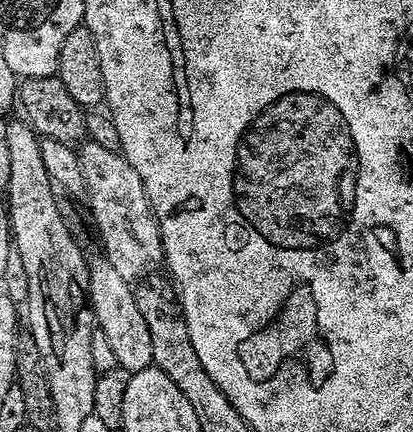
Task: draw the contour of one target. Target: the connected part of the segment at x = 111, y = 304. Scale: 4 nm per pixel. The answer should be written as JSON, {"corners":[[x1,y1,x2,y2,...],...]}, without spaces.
{"corners":[[105,254,90,255,88,270,90,286,88,288,88,302,90,310,94,312,97,330,104,333,115,354,117,366,131,373,142,371,153,364,152,336,148,333,148,324,144,321,139,307,136,306,134,287,112,269,112,261,106,259]]}

